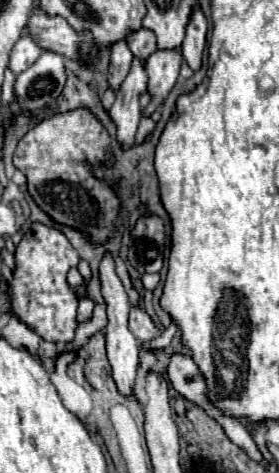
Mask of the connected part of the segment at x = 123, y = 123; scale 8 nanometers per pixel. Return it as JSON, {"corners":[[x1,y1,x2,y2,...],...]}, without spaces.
{"corners":[[133,61,131,73,127,75,127,81,123,81,117,99,113,107,109,109,109,117,117,127,117,141,123,149,133,147,135,131,141,119,139,111,139,95,147,91,147,73,145,65,141,61]]}

